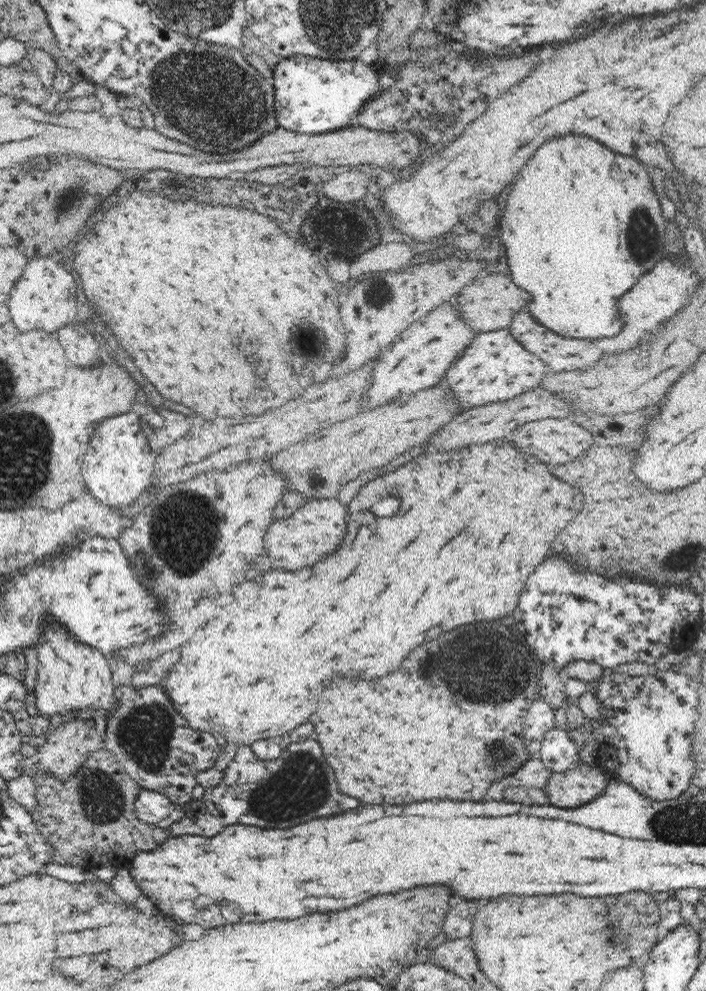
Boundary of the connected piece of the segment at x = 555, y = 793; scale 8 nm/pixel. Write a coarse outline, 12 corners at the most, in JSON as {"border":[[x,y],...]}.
{"border":[[598,765],[553,773],[542,791],[552,806],[578,808],[611,778]]}

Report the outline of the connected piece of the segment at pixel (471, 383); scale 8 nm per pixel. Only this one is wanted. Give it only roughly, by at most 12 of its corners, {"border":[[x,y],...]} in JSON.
{"border":[[508,330],[478,334],[446,372],[462,408],[514,398],[546,366]]}

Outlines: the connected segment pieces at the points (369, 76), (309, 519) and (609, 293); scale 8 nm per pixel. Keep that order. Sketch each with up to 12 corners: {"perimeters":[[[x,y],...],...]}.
{"perimeters":[[[292,55],[272,77],[277,123],[355,126],[399,67]],[[310,500],[268,526],[278,568],[332,554],[346,534],[338,500]],[[546,142],[500,220],[564,338],[610,338],[664,258],[644,164]]]}

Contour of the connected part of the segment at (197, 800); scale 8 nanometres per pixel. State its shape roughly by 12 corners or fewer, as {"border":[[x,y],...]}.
{"border":[[316,740],[274,760],[242,745],[170,837],[292,828],[360,806]]}

